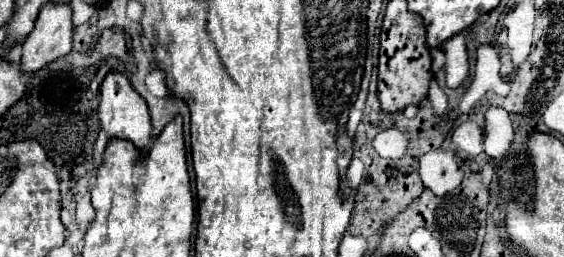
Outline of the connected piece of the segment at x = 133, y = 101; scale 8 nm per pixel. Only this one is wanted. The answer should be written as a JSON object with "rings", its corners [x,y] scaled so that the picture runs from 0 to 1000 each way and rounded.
{"rings":[[[199,276],[184,304],[177,335],[177,420],[174,420],[174,459],[181,498],[188,506],[191,537],[220,537],[238,553],[248,584],[259,584],[266,568],[270,537],[270,482],[266,482],[266,444],[255,381],[234,342],[230,311],[222,284]]]}

